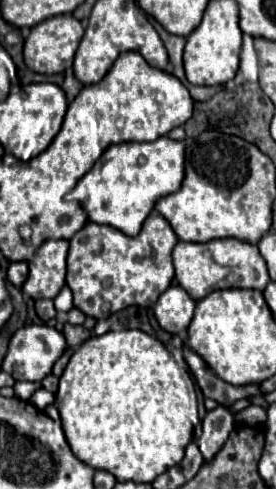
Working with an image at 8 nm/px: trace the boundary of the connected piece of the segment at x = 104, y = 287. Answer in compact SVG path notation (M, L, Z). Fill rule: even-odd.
M151 214L135 238L119 232L113 226L87 222L69 240L65 282L73 292L75 308L79 308L85 316L107 318L127 306L153 306L171 286L175 276L171 250L177 242L177 234L161 214Z

